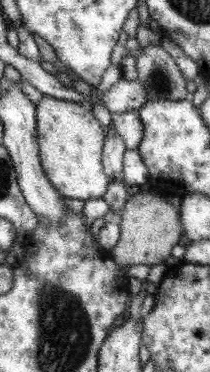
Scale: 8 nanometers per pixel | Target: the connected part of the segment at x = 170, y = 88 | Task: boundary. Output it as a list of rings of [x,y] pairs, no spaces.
[[[160,46],[139,47],[136,79],[142,81],[146,101],[178,101],[189,97],[186,80],[174,59]]]

